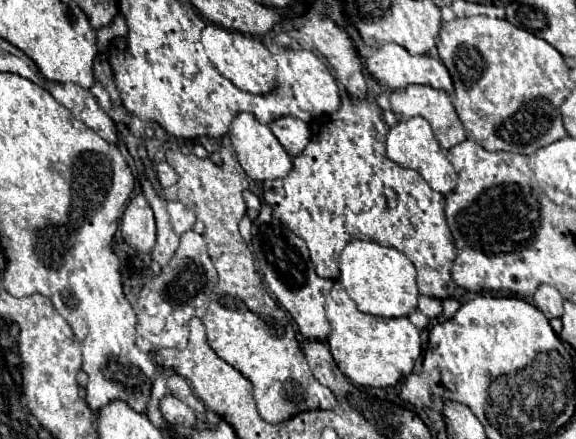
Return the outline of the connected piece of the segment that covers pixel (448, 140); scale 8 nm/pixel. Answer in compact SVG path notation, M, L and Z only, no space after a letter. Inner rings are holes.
M406 86L404 90L396 90L390 94L390 104L392 104L392 112L398 116L398 120L408 120L414 116L426 118L438 136L440 148L444 148L444 150L466 140L466 132L462 128L462 122L452 106L450 96L444 90L436 90L430 86Z

